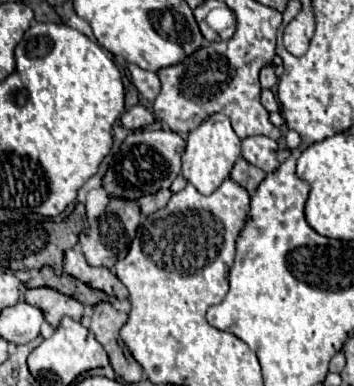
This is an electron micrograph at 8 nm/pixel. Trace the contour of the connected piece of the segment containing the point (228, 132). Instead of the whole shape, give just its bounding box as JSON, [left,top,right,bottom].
[183,114,241,194]

